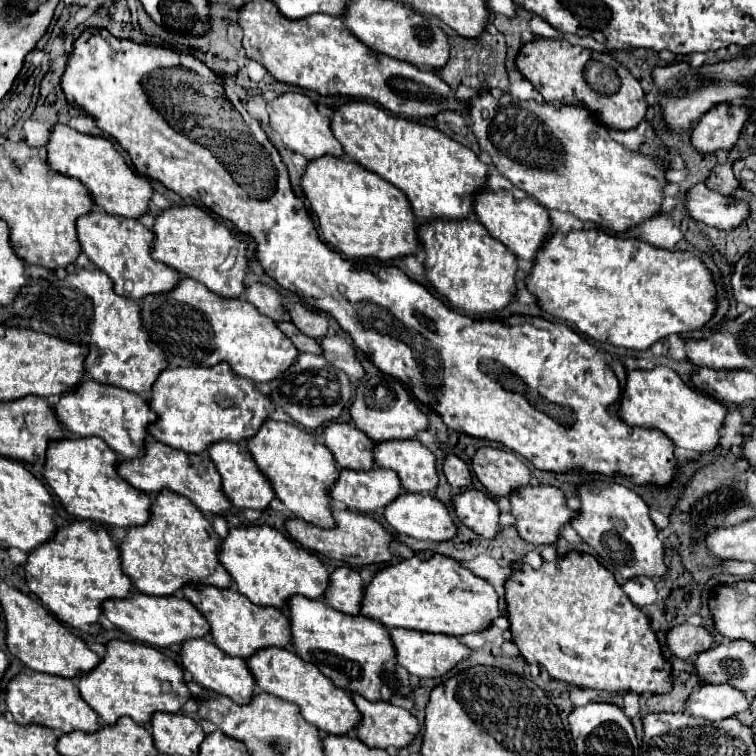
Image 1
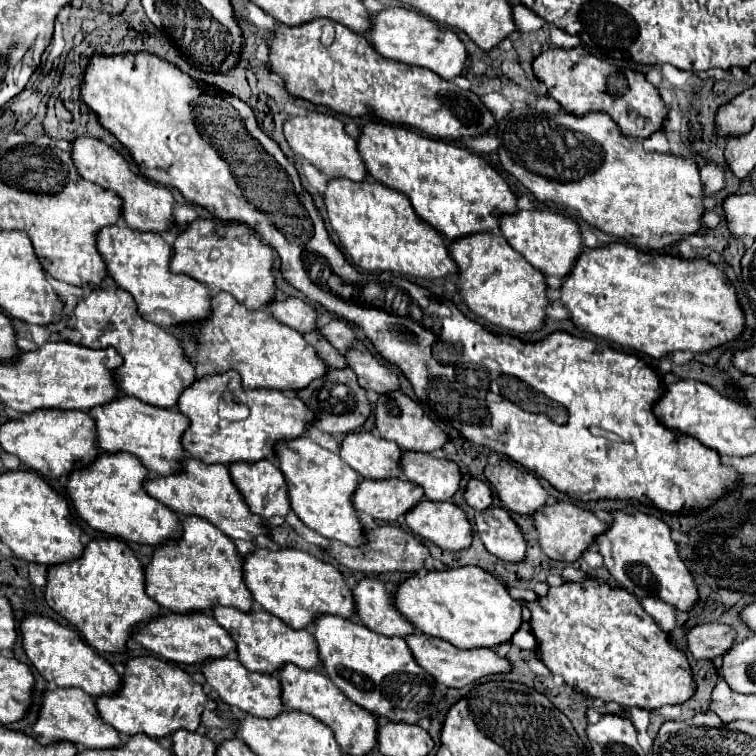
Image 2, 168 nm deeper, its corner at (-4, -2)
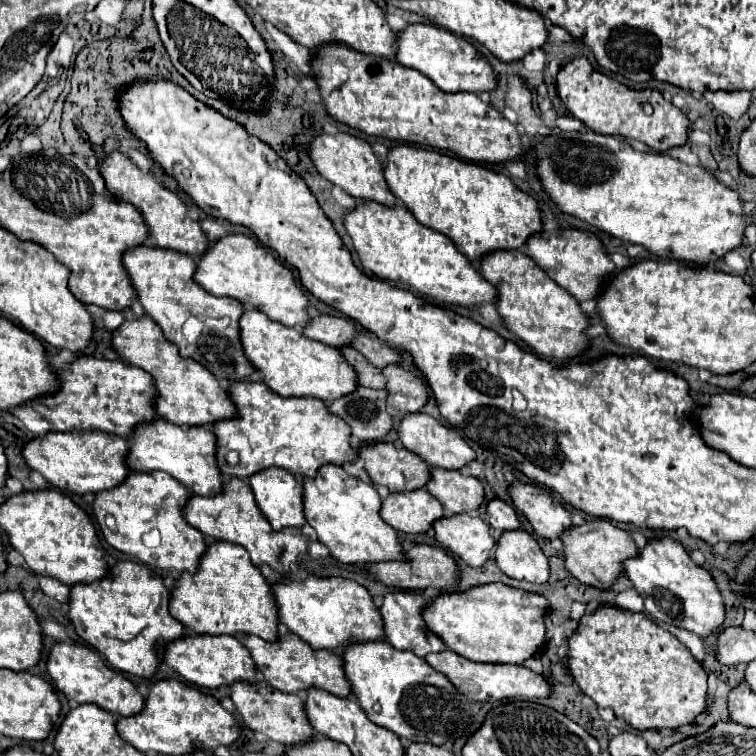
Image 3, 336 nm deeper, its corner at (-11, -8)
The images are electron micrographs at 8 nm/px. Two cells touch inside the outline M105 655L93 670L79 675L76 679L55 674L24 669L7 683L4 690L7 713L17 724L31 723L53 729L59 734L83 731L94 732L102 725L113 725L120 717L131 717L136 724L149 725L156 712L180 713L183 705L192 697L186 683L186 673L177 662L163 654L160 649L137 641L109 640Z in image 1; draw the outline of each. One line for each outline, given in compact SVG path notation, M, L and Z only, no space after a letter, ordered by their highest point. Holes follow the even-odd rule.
M109 640L105 655L93 670L79 675L74 682L81 698L100 718L102 725L113 725L120 717L131 717L136 724L149 725L152 714L156 712L180 713L183 705L192 697L186 683L186 673L177 662L163 654L160 649L137 641Z
M25 668L9 680L6 688L4 695L7 713L17 724L34 723L53 729L59 734L74 731L94 732L102 726L93 708L81 698L74 679Z

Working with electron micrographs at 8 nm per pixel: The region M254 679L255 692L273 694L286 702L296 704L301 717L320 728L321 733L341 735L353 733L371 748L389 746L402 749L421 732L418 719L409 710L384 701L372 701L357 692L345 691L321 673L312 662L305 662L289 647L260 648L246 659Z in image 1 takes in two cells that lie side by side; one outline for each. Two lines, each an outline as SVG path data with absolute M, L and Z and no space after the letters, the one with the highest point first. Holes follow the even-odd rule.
M278 646L260 648L247 657L246 663L255 682L255 692L273 694L276 698L296 704L301 717L320 728L321 733L348 734L359 723L361 714L357 711L350 693L336 686L312 662L299 658L293 649Z
M349 692L357 711L361 714L359 723L353 727L351 733L361 742L369 745L371 748L386 749L389 746L402 749L408 746L415 736L421 732L418 719L409 710L398 705L384 701L372 701L364 698L357 692Z

